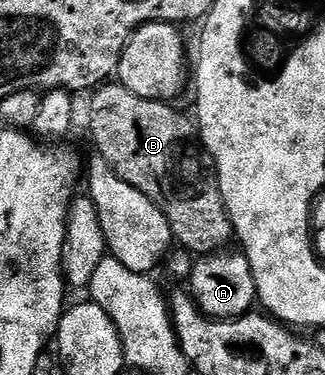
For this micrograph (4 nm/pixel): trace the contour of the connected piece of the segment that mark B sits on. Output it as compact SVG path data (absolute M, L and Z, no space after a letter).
M103 84L93 91L94 99L90 102L90 134L98 145L97 153L120 175L125 182L132 184L148 200L162 209L170 225L170 232L175 243L195 250L195 255L205 256L226 246L235 237L234 225L226 211L222 193L218 187L218 175L211 163L204 157L204 147L195 123L190 122L169 102L148 100L136 96L120 84Z

